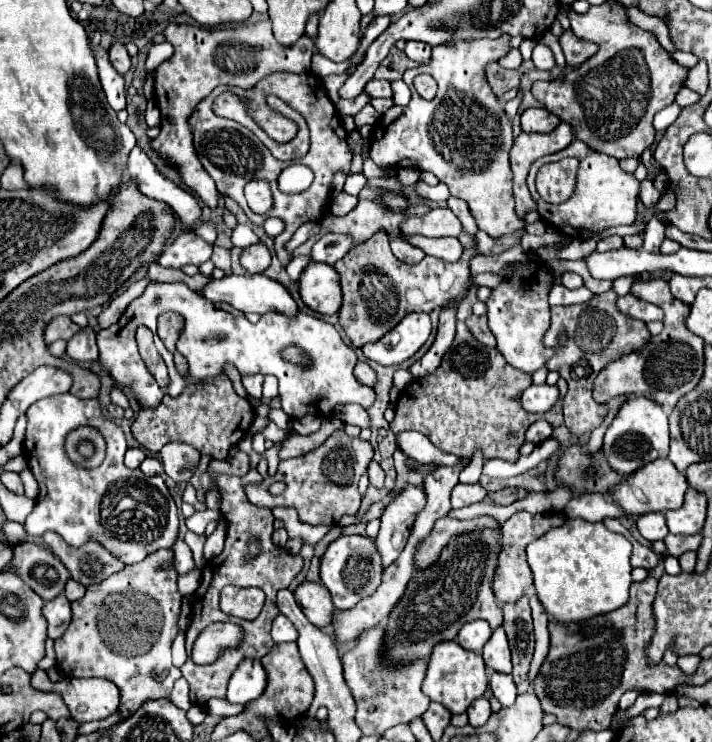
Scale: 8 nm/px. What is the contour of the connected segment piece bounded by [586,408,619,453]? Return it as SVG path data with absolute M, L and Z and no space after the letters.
M619 408L609 411L603 423L590 434L589 442L586 445L586 450L588 452L594 453L600 450L603 444L605 432L614 417L616 416L618 410Z

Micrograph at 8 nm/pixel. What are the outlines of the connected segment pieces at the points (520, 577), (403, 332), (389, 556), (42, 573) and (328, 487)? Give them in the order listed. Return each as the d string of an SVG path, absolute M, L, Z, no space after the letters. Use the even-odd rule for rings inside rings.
M518 512L502 526L502 548L500 548L500 558L496 562L496 574L492 580L492 590L494 590L494 596L500 604L516 602L532 586L532 570L526 562L526 546L530 542L534 542L536 538L540 538L542 534L546 534L550 528L556 528L560 524L564 524L564 518L560 514Z
M412 312L402 318L402 322L390 330L384 338L374 344L362 346L362 352L368 360L378 364L402 364L414 356L420 346L430 336L430 316L426 312Z
M406 486L382 514L380 532L374 538L376 550L380 550L382 568L388 568L404 550L416 514L424 508L426 494L422 486Z
M20 542L12 546L12 560L4 570L14 570L42 600L52 600L64 592L64 584L70 578L64 564L40 542Z
M336 430L320 448L308 452L300 458L282 460L278 472L268 476L258 486L244 486L246 498L254 506L294 506L302 522L308 524L336 524L344 514L354 516L360 510L360 494L358 494L358 480L366 472L368 462L372 460L372 444L360 438L346 436L344 430ZM284 482L286 490L280 496L272 496L268 492L268 484Z

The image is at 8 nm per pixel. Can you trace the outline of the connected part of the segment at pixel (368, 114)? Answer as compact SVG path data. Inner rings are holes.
M366 104L356 116L354 116L354 124L356 124L356 130L362 128L362 126L374 126L376 122L380 120L380 114L372 108L372 104Z

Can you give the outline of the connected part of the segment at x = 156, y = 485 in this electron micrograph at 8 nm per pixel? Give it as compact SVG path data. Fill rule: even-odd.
M66 392L66 394L48 396L48 398L34 402L28 412L24 456L26 456L28 468L32 470L36 482L40 486L40 494L38 494L32 514L26 518L26 524L24 524L26 532L32 536L42 536L46 530L52 530L52 532L60 534L70 546L76 546L76 548L88 540L96 540L124 564L136 564L160 548L172 548L178 538L176 504L160 476L150 478L150 476L142 474L142 470L138 470L138 468L130 470L124 466L126 450L128 450L128 446L126 446L122 428L114 420L108 420L102 414L98 398L80 400ZM78 426L92 426L92 428L100 430L100 434L106 440L106 458L104 458L104 464L100 464L98 468L88 470L82 466L76 466L64 450L64 440L66 440L68 432L72 432Z

